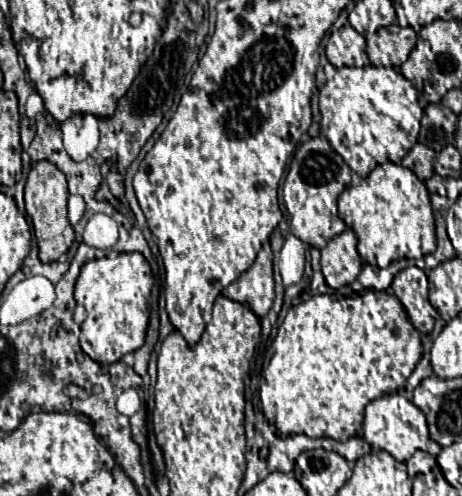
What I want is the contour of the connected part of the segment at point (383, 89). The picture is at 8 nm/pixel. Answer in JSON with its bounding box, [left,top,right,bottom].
[319,68,421,178]

